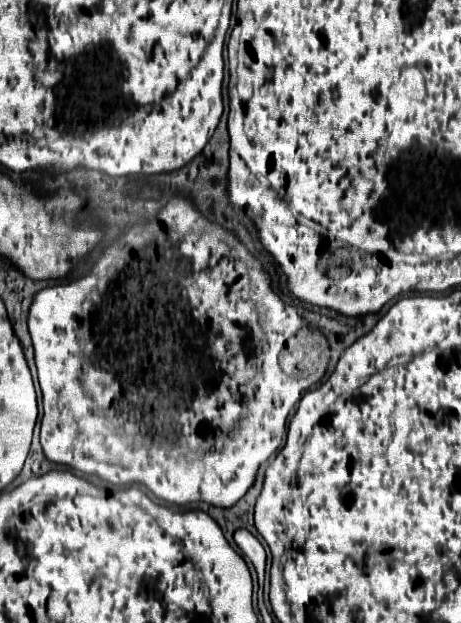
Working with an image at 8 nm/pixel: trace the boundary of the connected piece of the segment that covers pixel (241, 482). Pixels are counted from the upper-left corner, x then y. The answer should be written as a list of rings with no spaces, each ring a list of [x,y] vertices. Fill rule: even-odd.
[[[174,196],[168,202],[168,206],[164,206],[160,210],[156,222],[150,222],[146,226],[128,228],[126,234],[122,236],[122,240],[116,242],[114,246],[110,246],[100,256],[98,264],[94,266],[94,270],[86,278],[72,282],[72,284],[44,288],[42,292],[38,292],[34,296],[32,306],[30,306],[28,328],[30,328],[30,336],[32,336],[32,344],[34,344],[34,358],[36,358],[38,380],[40,380],[40,388],[42,388],[44,415],[41,421],[40,442],[42,442],[46,458],[56,464],[72,466],[84,474],[96,474],[98,478],[108,480],[116,486],[140,482],[158,498],[172,502],[172,504],[178,504],[178,506],[184,506],[188,502],[208,502],[208,504],[220,506],[220,508],[234,506],[246,494],[246,490],[254,484],[258,466],[262,462],[266,462],[272,456],[272,452],[276,452],[280,448],[282,438],[286,434],[286,418],[288,418],[290,410],[298,404],[302,394],[324,376],[326,364],[328,364],[326,338],[314,326],[306,324],[296,314],[296,310],[292,306],[286,306],[270,290],[268,276],[260,270],[258,262],[246,252],[246,248],[234,236],[230,236],[224,228],[220,228],[214,222],[208,222],[194,208],[194,204],[184,196]],[[84,320],[92,322],[92,338],[96,342],[94,356],[92,356],[92,360],[88,358],[86,362],[80,358],[80,344],[78,344],[78,336],[76,336],[76,330],[82,326]],[[290,342],[292,342],[292,368],[288,374],[286,370],[280,368],[280,362],[284,362],[282,354],[286,352]],[[82,366],[90,366],[88,376],[82,374],[84,372]],[[98,372],[102,374],[100,380],[96,376]],[[182,428],[192,428],[192,432],[196,432],[200,436],[200,444],[206,440],[206,448],[184,450],[182,442],[180,442]],[[212,438],[214,438],[214,448],[210,448]]]

